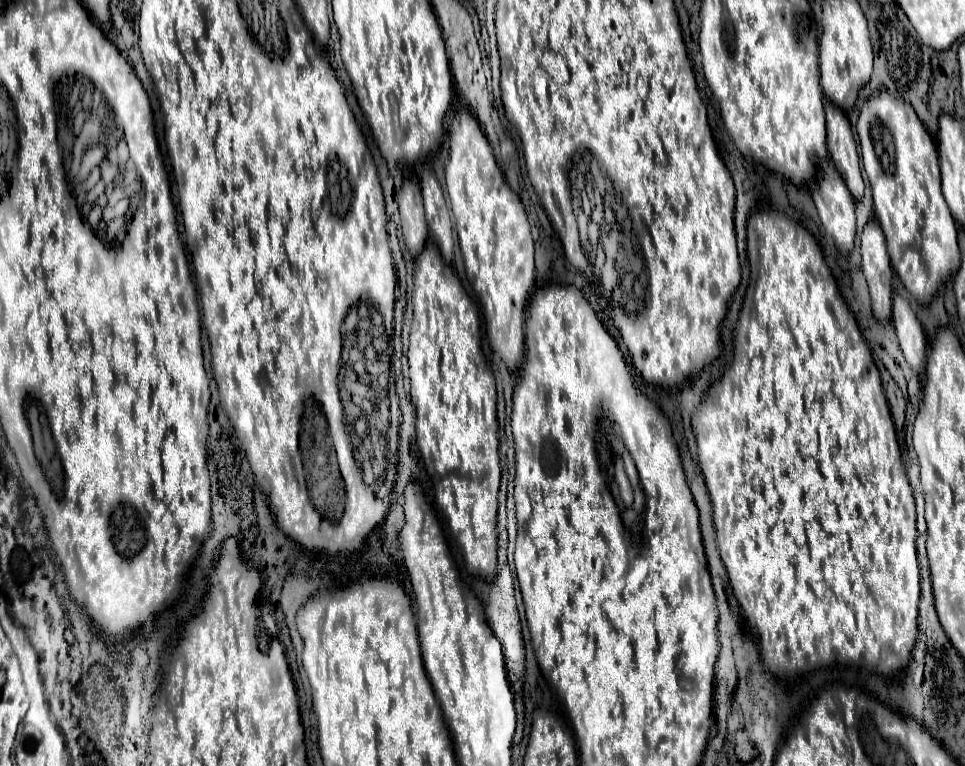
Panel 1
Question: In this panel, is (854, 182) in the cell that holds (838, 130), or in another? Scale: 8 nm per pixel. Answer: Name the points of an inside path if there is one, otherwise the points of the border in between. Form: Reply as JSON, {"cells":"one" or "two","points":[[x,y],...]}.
{"cells":"one","points":[[841,140],[847,165]]}

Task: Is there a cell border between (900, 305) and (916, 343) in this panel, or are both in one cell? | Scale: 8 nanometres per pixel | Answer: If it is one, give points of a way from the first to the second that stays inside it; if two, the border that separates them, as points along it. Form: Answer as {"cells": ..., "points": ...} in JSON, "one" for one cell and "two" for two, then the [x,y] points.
{"cells":"one","points":[[909,324]]}

